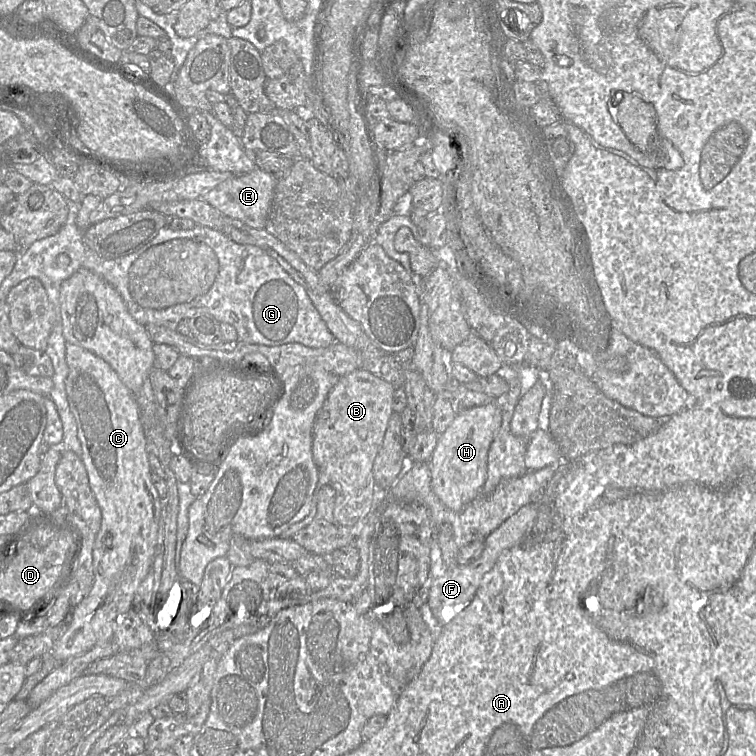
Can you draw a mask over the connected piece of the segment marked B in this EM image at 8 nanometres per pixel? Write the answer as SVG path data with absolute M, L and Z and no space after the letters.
M364 369L340 376L314 420L312 454L318 468L318 483L312 496L310 513L301 521L292 524L279 537L292 539L313 521L317 509L313 509L312 505L314 499L318 498L320 487L325 485L335 490L333 516L344 526L353 526L359 520L365 519L375 508L380 492L385 490L379 490L375 483L373 465L394 412L394 391L393 385Z

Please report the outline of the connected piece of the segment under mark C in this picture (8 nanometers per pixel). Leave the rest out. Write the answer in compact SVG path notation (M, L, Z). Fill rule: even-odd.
M66 342L66 361L69 368L65 381L67 399L77 424L81 459L87 471L90 488L101 510L101 526L93 546L92 589L77 605L71 621L51 650L58 663L81 655L95 645L111 642L118 616L132 608L134 595L152 567L162 511L161 498L150 479L148 441L134 394L106 361L89 350Z

